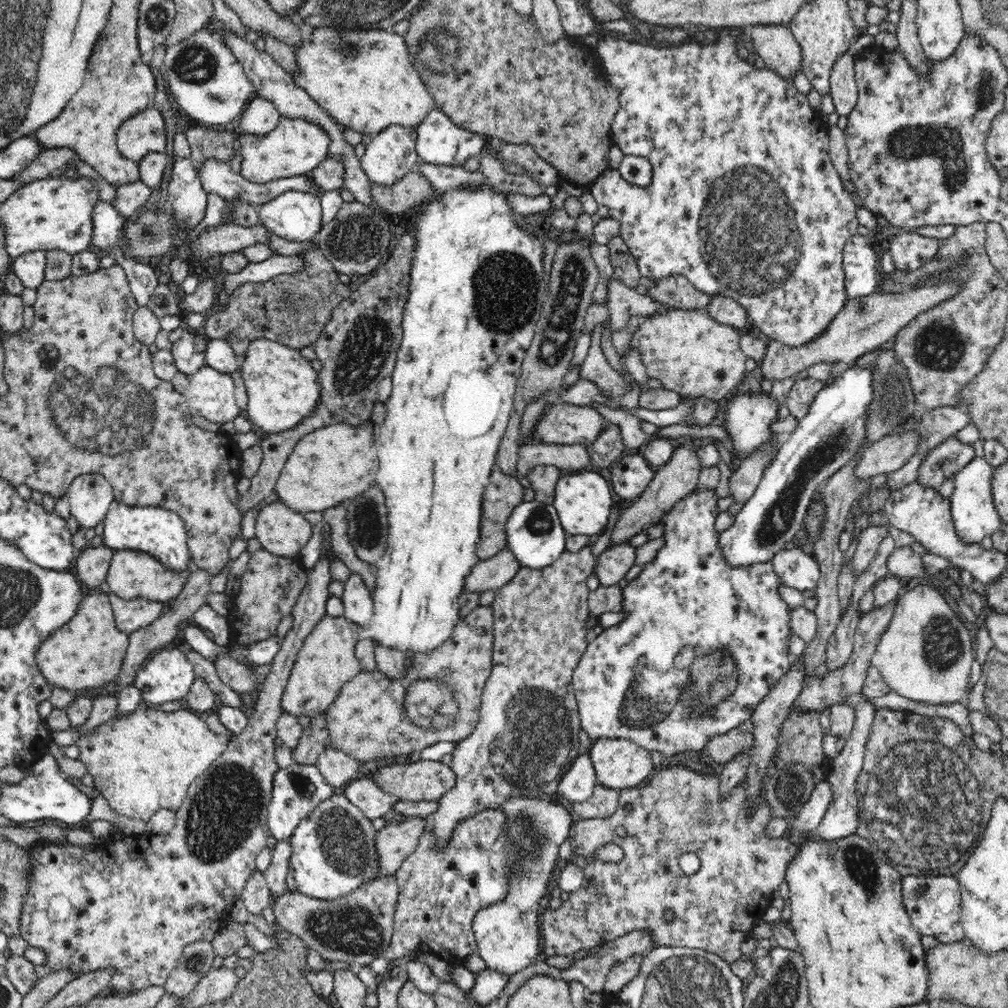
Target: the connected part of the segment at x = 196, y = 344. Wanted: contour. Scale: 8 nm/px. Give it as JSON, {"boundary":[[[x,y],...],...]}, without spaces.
{"boundary":[[[186,328],[170,349],[178,371],[191,375],[202,368],[205,365],[206,344],[207,338],[202,331],[196,332]]]}

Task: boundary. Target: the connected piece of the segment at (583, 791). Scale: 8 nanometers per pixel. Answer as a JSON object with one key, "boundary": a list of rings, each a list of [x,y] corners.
{"boundary":[[[577,753],[572,766],[557,786],[558,797],[571,803],[581,803],[592,796],[597,784],[594,767],[584,761],[581,755]]]}

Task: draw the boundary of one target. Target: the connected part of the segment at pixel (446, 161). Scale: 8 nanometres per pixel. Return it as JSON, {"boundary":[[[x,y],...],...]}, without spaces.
{"boundary":[[[433,109],[426,119],[415,127],[416,139],[415,147],[418,158],[430,164],[442,164],[448,166],[461,166],[461,164],[476,156],[486,144],[486,137],[470,132],[462,127],[458,127],[449,117],[439,109]]]}

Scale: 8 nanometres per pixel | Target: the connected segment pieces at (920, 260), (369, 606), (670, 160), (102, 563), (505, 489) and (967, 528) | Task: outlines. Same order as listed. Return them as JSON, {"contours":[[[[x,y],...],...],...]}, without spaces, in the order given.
{"contours":[[[[900,233],[890,240],[890,254],[892,254],[895,268],[912,272],[929,263],[937,255],[940,240],[926,238],[918,233]]],[[[351,574],[344,584],[344,593],[341,600],[343,604],[343,616],[348,621],[358,625],[359,629],[370,629],[371,616],[374,616],[372,596],[362,577]]],[[[730,26],[722,27],[722,30],[718,32],[716,40],[712,43],[707,43],[699,46],[697,42],[680,45],[668,45],[660,44],[657,46],[642,46],[642,44],[629,40],[628,37],[619,34],[607,34],[606,36],[598,37],[596,55],[600,56],[600,62],[602,62],[602,68],[606,72],[606,77],[609,79],[609,83],[615,86],[619,90],[620,108],[616,114],[613,125],[613,142],[616,144],[624,155],[632,155],[637,157],[644,157],[650,161],[652,165],[652,180],[650,184],[646,186],[638,186],[630,184],[622,178],[622,175],[617,173],[605,173],[600,176],[589,186],[589,190],[594,195],[596,202],[599,206],[606,206],[609,210],[609,217],[616,219],[621,224],[621,237],[627,244],[627,248],[630,253],[637,260],[639,273],[642,277],[654,279],[662,278],[662,276],[672,276],[672,274],[684,275],[699,291],[704,292],[706,295],[721,294],[728,298],[734,299],[737,303],[740,303],[749,314],[749,318],[757,324],[757,328],[764,332],[769,338],[778,340],[782,344],[788,344],[790,346],[800,346],[800,344],[806,344],[810,342],[812,338],[816,338],[822,330],[826,330],[826,326],[832,322],[832,318],[838,314],[838,311],[845,305],[846,302],[846,289],[844,289],[844,271],[842,271],[842,255],[845,242],[854,235],[858,235],[858,219],[856,218],[856,204],[852,199],[850,191],[844,187],[844,183],[838,174],[838,171],[833,167],[831,156],[829,155],[829,135],[827,132],[827,126],[825,122],[820,119],[818,112],[814,108],[810,107],[809,101],[804,93],[800,93],[796,87],[794,87],[793,77],[784,78],[777,72],[765,73],[755,66],[750,65],[744,59],[738,55],[738,38],[744,33],[741,29],[745,29],[742,26]]],[[[89,547],[82,551],[76,557],[76,574],[78,581],[82,585],[95,590],[99,590],[100,586],[105,583],[112,560],[112,552],[110,547]]],[[[492,470],[482,500],[480,540],[475,560],[486,560],[506,547],[505,525],[513,508],[522,504],[524,488],[515,476]]],[[[974,458],[970,464],[966,466],[966,468],[962,468],[958,474],[956,474],[956,477],[954,478],[954,492],[952,492],[952,496],[950,498],[950,507],[951,507],[951,516],[953,519],[953,524],[955,527],[955,532],[958,537],[960,537],[960,540],[962,540],[962,543],[964,545],[973,545],[973,544],[979,544],[986,538],[992,537],[992,535],[995,534],[995,532],[1001,530],[1001,517],[999,516],[999,513],[997,512],[996,507],[993,503],[993,497],[991,492],[991,481],[993,478],[993,467],[986,462],[985,458]]]]}

